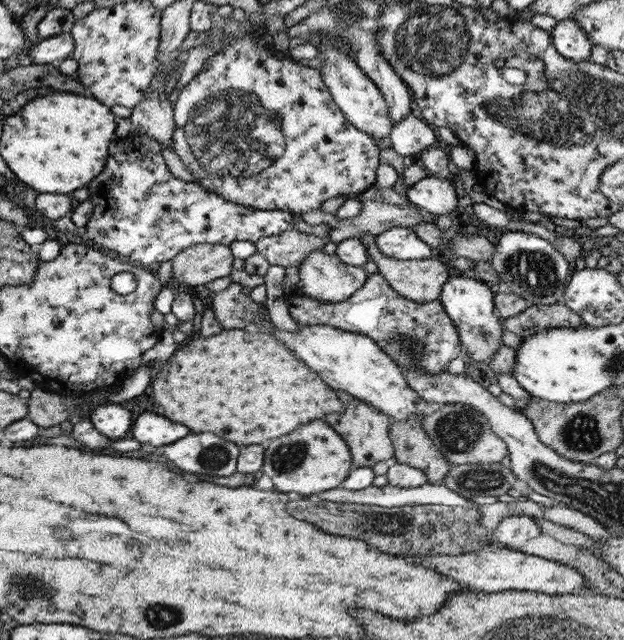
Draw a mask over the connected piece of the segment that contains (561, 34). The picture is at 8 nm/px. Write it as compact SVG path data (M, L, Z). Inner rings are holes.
M571 20L557 22L549 34L552 45L561 58L567 58L575 64L589 60L592 44L585 38L583 30L575 22Z

